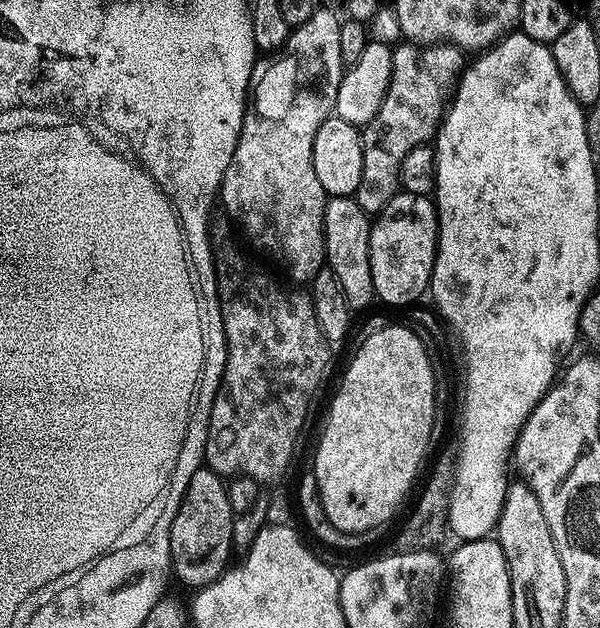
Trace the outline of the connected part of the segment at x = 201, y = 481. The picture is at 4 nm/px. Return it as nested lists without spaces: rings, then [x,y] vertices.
[[[200,468],[189,476],[189,484],[185,487],[181,504],[175,507],[173,524],[169,528],[169,552],[171,553],[171,570],[187,586],[202,588],[217,581],[232,561],[233,524],[236,513],[229,504],[227,482],[213,470]]]

